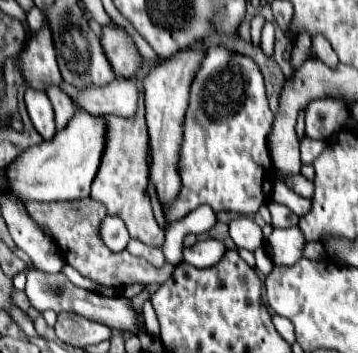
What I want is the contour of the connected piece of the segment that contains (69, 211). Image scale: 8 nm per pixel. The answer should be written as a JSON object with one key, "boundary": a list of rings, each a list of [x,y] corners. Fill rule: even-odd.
{"boundary":[[[83,199],[83,201],[51,201],[51,203],[37,203],[37,201],[25,201],[25,209],[31,215],[31,219],[39,225],[39,227],[47,227],[51,231],[51,237],[55,241],[55,245],[59,247],[59,251],[63,253],[63,259],[67,265],[71,265],[73,269],[77,269],[83,277],[105,285],[105,287],[113,287],[119,289],[121,285],[133,285],[133,283],[141,283],[141,285],[163,285],[175,265],[165,263],[163,267],[153,267],[151,263],[147,263],[141,257],[133,257],[129,251],[119,251],[113,253],[111,249],[107,249],[99,237],[99,223],[107,217],[107,209],[103,209],[101,203],[97,203],[95,199]]]}

